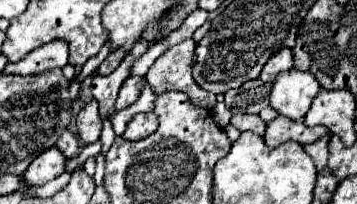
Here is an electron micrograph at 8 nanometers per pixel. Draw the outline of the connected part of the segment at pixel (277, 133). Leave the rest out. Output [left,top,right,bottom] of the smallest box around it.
[265,116,327,148]

